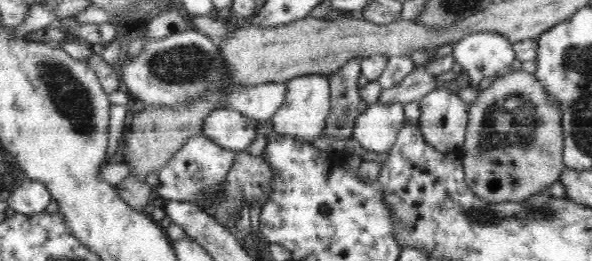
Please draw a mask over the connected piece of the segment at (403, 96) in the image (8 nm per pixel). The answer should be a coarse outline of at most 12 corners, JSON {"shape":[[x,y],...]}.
{"shape":[[424,66],[400,84],[383,89],[379,102],[419,102],[431,90],[445,89]]}

